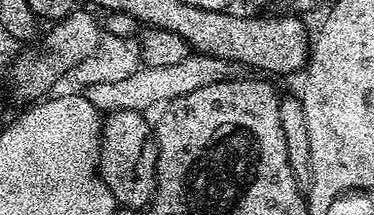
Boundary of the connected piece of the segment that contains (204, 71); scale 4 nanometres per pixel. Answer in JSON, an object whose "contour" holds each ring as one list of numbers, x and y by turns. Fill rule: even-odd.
{"contour":[[192,53,178,65,165,65,152,68,141,66,130,77,122,81,102,84,98,87,100,93,99,102,104,102,103,110,111,113,113,111,138,111,147,112,147,107,159,108,167,105,173,99,182,97,186,93,194,93,194,89,202,89,202,85,214,85,227,79,235,79,241,74,242,67,239,63,231,63,228,59,219,59,213,55,202,55]]}

